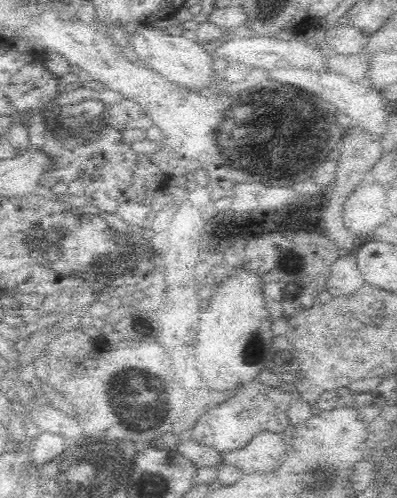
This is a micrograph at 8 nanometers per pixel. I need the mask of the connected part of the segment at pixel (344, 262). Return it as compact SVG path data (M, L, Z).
M344 256L344 258L338 258L333 264L334 266L332 266L329 272L327 285L324 290L326 293L336 298L336 296L352 294L352 292L356 292L362 286L360 270L358 270L354 258Z

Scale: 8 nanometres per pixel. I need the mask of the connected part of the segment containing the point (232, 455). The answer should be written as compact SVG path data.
M260 431L251 438L252 442L247 442L246 446L222 452L219 463L224 468L238 466L238 473L250 471L267 471L268 468L275 467L276 462L284 456L284 442L280 440L282 436L278 432Z

